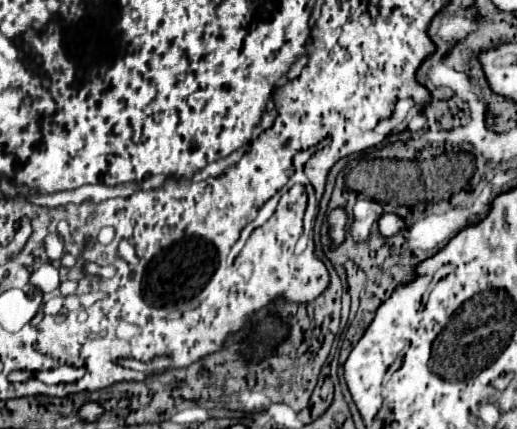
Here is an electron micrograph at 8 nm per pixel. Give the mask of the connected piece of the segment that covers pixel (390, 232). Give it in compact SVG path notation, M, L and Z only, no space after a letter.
M385 213L385 215L381 215L381 219L379 219L379 229L381 229L381 233L383 233L385 237L393 237L393 235L405 227L405 221L396 214Z

